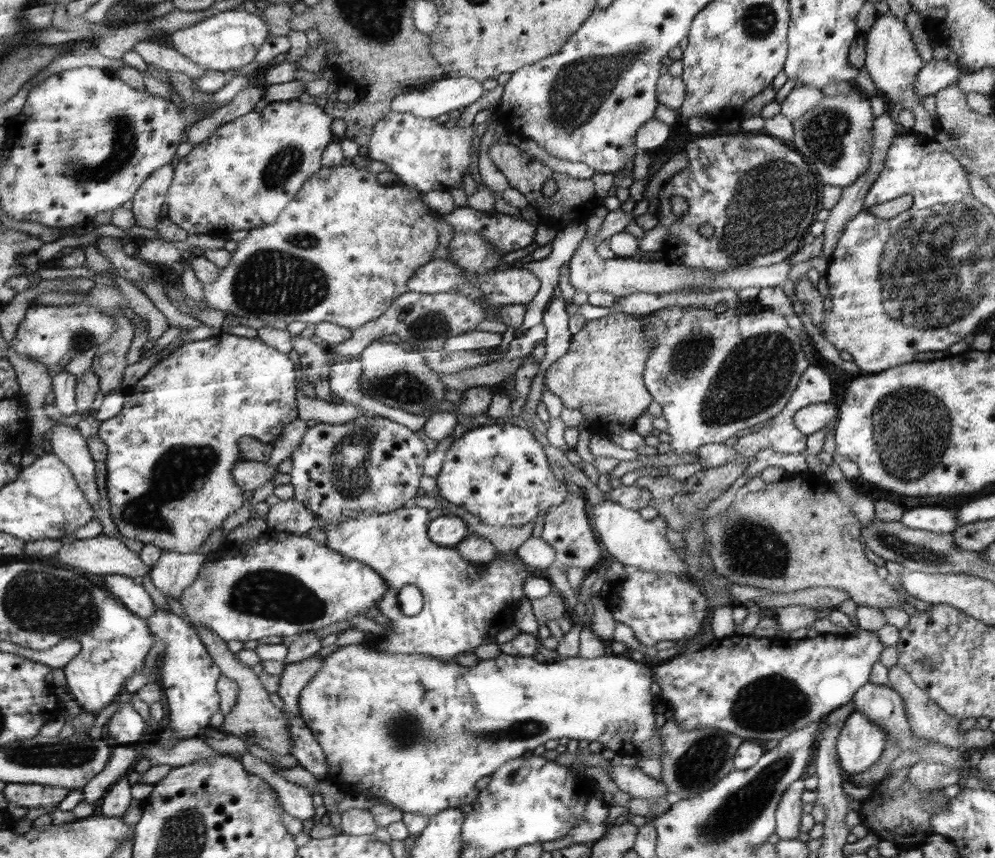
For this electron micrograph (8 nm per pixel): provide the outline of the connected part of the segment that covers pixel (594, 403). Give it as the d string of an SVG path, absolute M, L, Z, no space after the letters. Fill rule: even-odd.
M616 312L602 319L588 321L579 333L572 335L568 352L548 367L544 374L543 386L559 396L566 408L580 410L592 427L593 424L602 422L602 426L606 426L606 432L602 435L605 439L611 434L620 434L624 430L630 430L634 426L634 420L642 416L652 404L653 396L650 396L645 385L645 368L650 353L653 352L652 347L653 344L643 333L643 322L638 317ZM612 422L614 426L622 424L622 428L608 428Z

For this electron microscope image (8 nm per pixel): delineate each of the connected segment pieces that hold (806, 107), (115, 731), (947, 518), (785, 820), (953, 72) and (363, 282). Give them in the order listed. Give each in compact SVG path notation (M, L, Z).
M796 84L791 91L786 91L785 94L786 100L780 104L781 113L791 121L802 118L806 112L818 106L825 97L821 90L803 84Z
M124 694L122 698L118 698L122 704L114 716L110 718L110 722L107 723L108 734L116 742L120 742L120 745L137 744L140 736L144 734L146 726L142 716L130 704L131 700L130 694Z
M953 506L912 508L904 511L900 521L910 528L938 534L952 533L958 527Z
M801 779L785 791L777 806L777 834L782 840L792 840L801 835L801 818L804 814L801 795L805 791L805 780Z
M948 59L932 60L925 63L921 72L917 74L915 90L920 98L929 94L935 95L938 90L946 88L949 84L955 84L963 71L960 65L954 65Z
M323 166L317 174L309 179L302 189L298 191L296 197L286 206L285 211L273 224L264 226L260 229L253 229L248 232L244 240L238 242L238 246L231 253L228 266L221 269L218 278L204 284L204 299L210 309L221 311L222 313L232 313L238 317L246 319L257 319L271 324L280 321L286 322L305 322L318 324L319 322L338 323L338 326L350 330L360 329L370 321L382 317L386 310L393 306L401 294L409 290L409 281L421 266L428 264L434 256L434 248L438 248L438 216L435 212L430 212L430 208L424 204L422 193L402 184L386 185L380 184L372 172L367 168L356 168L351 166Z

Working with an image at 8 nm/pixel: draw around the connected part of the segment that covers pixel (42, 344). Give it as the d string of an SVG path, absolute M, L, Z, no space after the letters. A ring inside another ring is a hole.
M83 303L64 307L32 304L19 323L14 340L8 343L20 356L45 364L51 376L61 369L80 378L91 369L98 347L116 329L117 324L110 316Z

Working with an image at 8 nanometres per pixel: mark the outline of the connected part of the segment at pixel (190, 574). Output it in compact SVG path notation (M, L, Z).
M162 550L158 562L147 575L162 594L178 599L197 579L205 561L205 554L180 554Z

